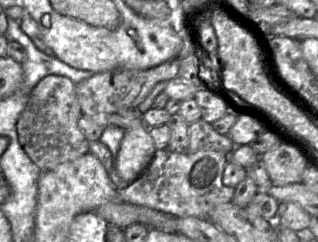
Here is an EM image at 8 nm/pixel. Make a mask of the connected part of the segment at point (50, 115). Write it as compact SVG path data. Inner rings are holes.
M48 75L33 88L17 121L17 135L20 145L41 172L90 152L90 141L78 127L81 116L76 84L68 77Z

